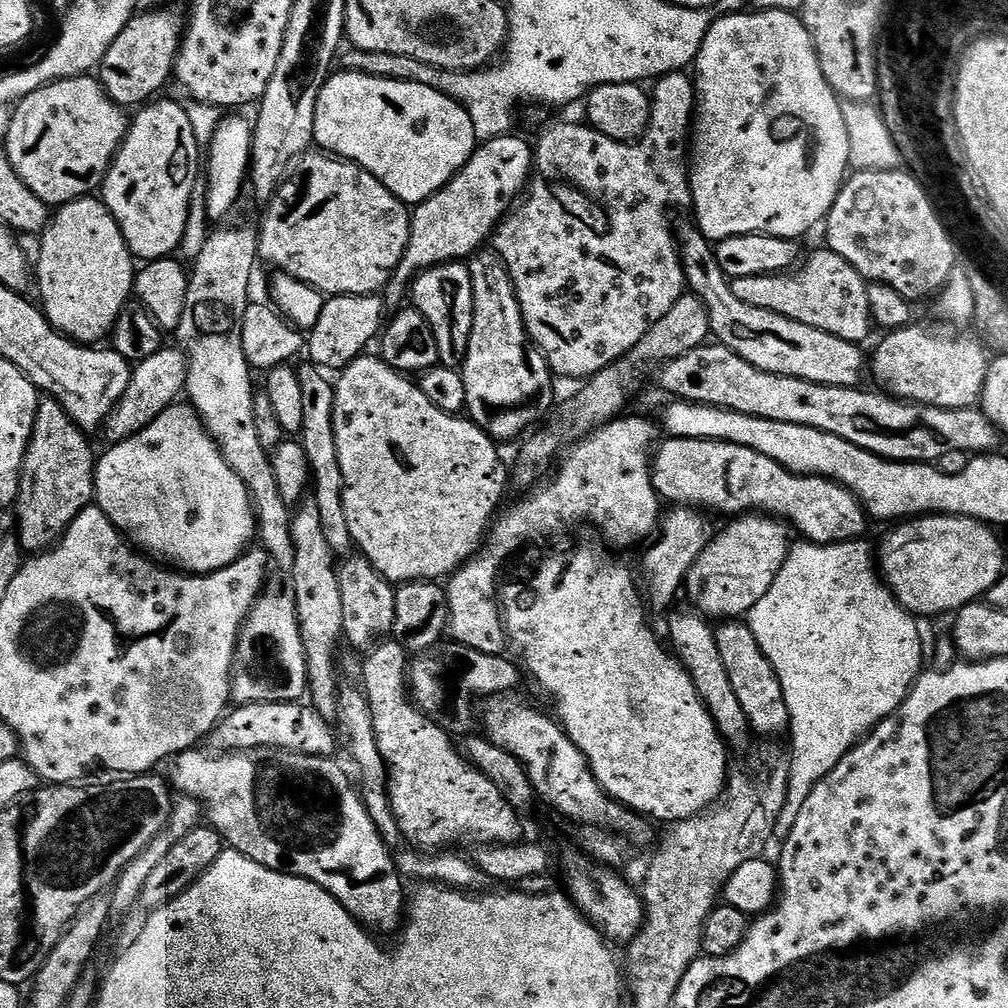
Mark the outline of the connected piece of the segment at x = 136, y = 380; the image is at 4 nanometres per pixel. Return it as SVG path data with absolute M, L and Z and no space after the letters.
M161 347L159 352L150 354L150 358L139 361L133 367L130 386L106 421L109 441L127 440L129 436L141 432L147 424L154 422L154 418L161 416L167 408L181 399L188 383L188 361L179 347L171 347Z

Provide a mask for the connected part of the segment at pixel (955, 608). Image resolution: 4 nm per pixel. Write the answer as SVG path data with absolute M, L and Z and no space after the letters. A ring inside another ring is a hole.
M929 514L919 518L909 519L907 522L897 523L893 528L896 529L894 529L893 532L881 542L880 548L878 544L878 571L884 583L887 584L890 591L895 594L896 601L898 601L900 605L907 610L907 612L912 613L912 615L917 618L939 618L938 616L942 615L943 612L955 614L959 612L961 608L966 607L966 605L987 597L988 591L1006 575L1006 568L1004 568L1004 544L998 537L996 537L997 529L995 527L982 524L974 518Z

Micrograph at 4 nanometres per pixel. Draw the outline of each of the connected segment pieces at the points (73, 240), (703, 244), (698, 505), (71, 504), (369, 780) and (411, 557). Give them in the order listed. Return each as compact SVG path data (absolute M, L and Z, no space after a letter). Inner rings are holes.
M82 196L79 200L72 200L55 209L39 240L40 253L37 254L36 260L34 256L34 272L38 277L38 284L40 280L39 303L44 315L57 332L64 333L70 340L89 346L103 341L100 339L103 336L105 339L111 333L121 310L130 303L138 271L118 222L110 214L103 199Z
M695 223L676 224L674 228L676 249L680 252L680 261L684 267L684 283L690 289L691 295L699 298L706 306L710 314L711 335L719 343L724 344L738 358L746 358L750 366L758 366L758 370L766 370L770 374L782 374L790 378L802 378L806 382L818 382L826 386L838 386L839 388L854 388L861 383L860 379L866 376L866 356L860 353L860 344L852 344L849 340L838 338L826 330L818 330L814 326L806 326L797 320L786 318L777 312L762 310L758 306L750 306L742 302L734 294L730 283L730 277L724 273L722 266L718 266L718 258L713 241L710 241L700 233Z
M668 438L665 439L665 441L664 445L661 443L659 447L655 449L654 455L650 460L652 465L652 484L656 488L656 495L660 497L661 501L668 502L668 500L673 500L671 502L673 505L687 506L697 510L709 510L708 508L713 508L716 512L725 512L728 518L735 518L741 514L767 514L787 522L795 531L797 528L797 530L804 535L801 537L803 537L805 541L813 544L840 544L843 540L855 540L865 535L863 532L866 513L863 506L861 506L860 501L857 500L856 495L854 495L849 488L844 488L836 483L835 480L827 480L825 476L800 476L797 472L786 470L778 462L774 462L774 458L766 458L766 454L758 454L758 450L746 450L746 446L734 446L725 440Z
M51 398L41 399L40 409L36 411L32 441L28 444L28 453L24 455L24 465L20 471L20 495L14 505L14 535L25 553L39 554L48 551L64 535L72 519L93 503L96 494L96 460L92 456L88 440L86 433L73 422L70 414L66 414L66 410L62 410L58 401Z
M341 685L338 700L337 721L342 724L349 740L350 752L360 768L358 787L367 808L367 813L373 819L379 830L380 837L388 847L396 848L401 845L403 836L400 832L397 819L394 818L393 808L390 806L388 794L388 768L378 750L377 738L374 734L373 716L370 714L368 700L361 687Z
M362 355L345 368L339 369L337 376L340 377L335 377L334 380L334 438L338 446L338 466L342 466L346 523L350 526L353 545L358 549L359 555L369 560L374 570L393 586L408 584L415 580L436 582L441 579L439 576L451 577L457 568L467 564L480 550L482 541L501 507L500 499L504 496L504 487L509 487L510 472L506 464L504 468L504 460L496 449L499 448L497 441L479 428L471 418L440 410L434 402L426 398L426 394L422 392L415 379L409 378L405 373L395 372L379 355Z

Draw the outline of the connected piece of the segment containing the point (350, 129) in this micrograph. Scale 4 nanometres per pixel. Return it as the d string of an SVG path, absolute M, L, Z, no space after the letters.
M343 70L329 75L318 94L314 134L323 151L362 166L409 206L442 190L478 147L470 114L446 94L425 84Z

